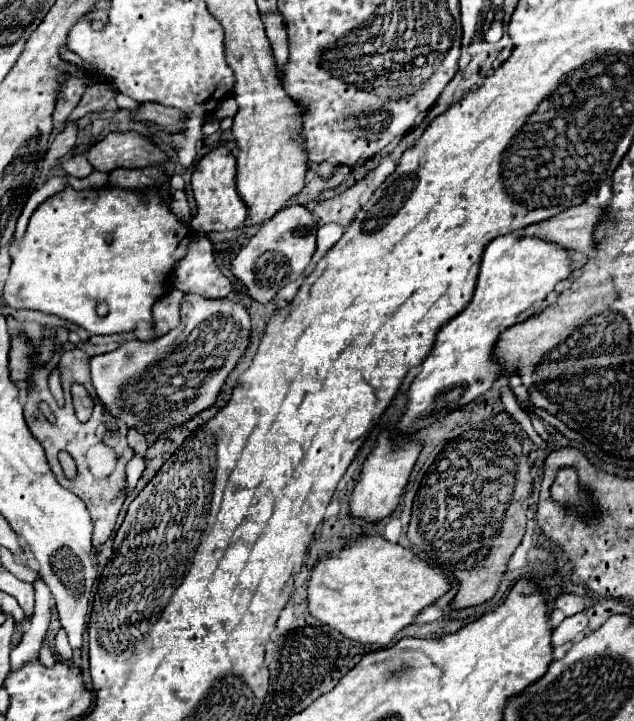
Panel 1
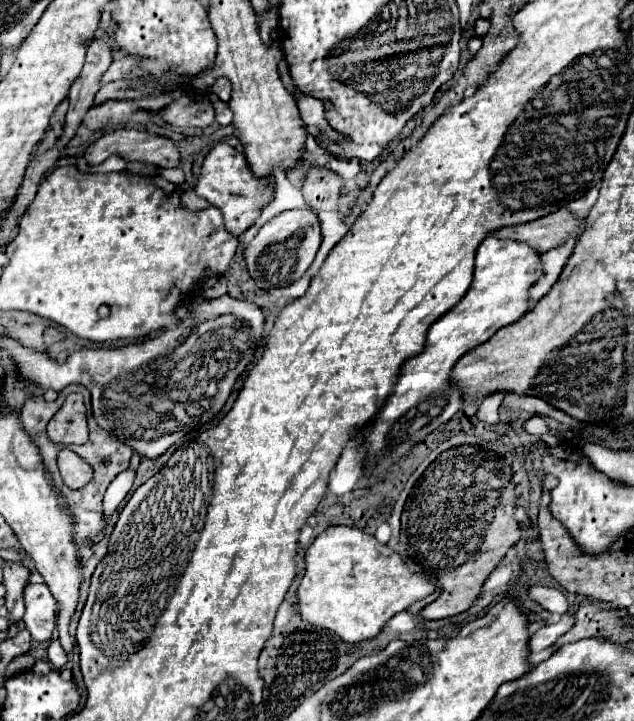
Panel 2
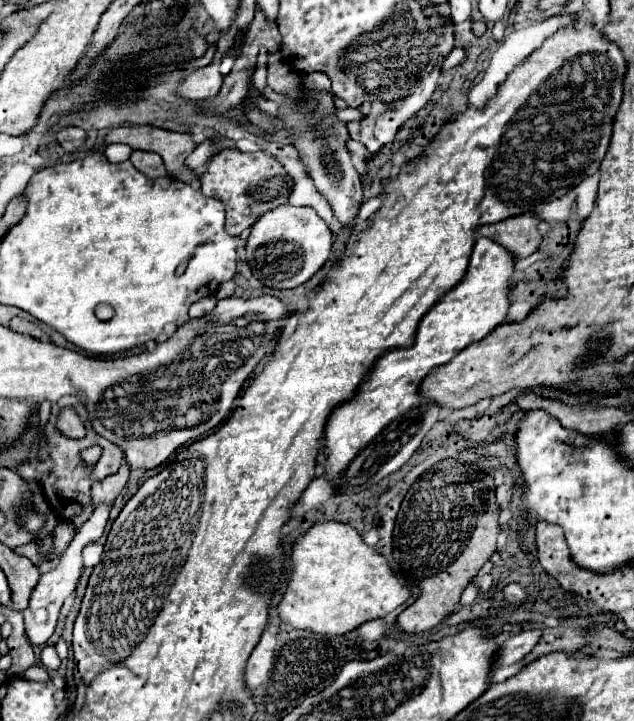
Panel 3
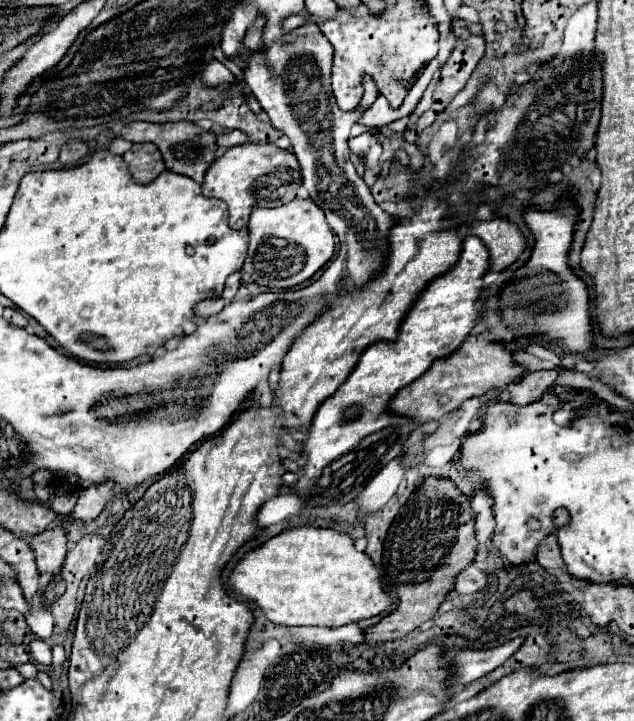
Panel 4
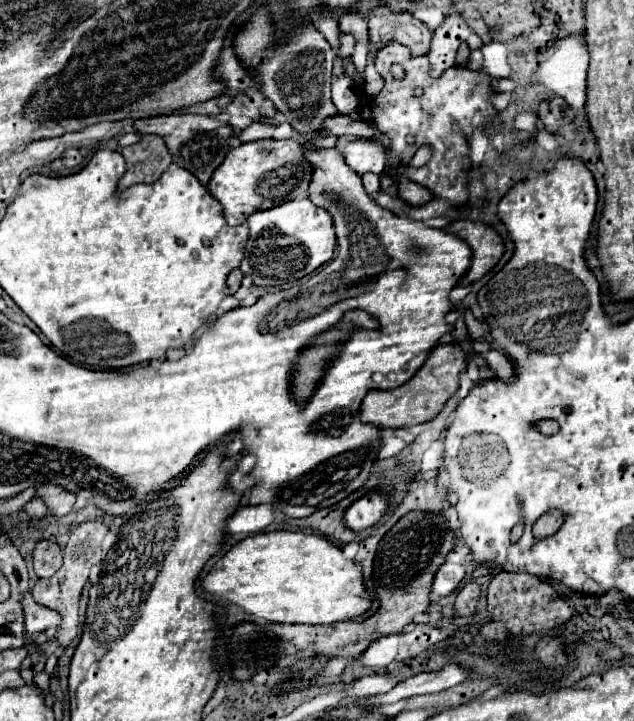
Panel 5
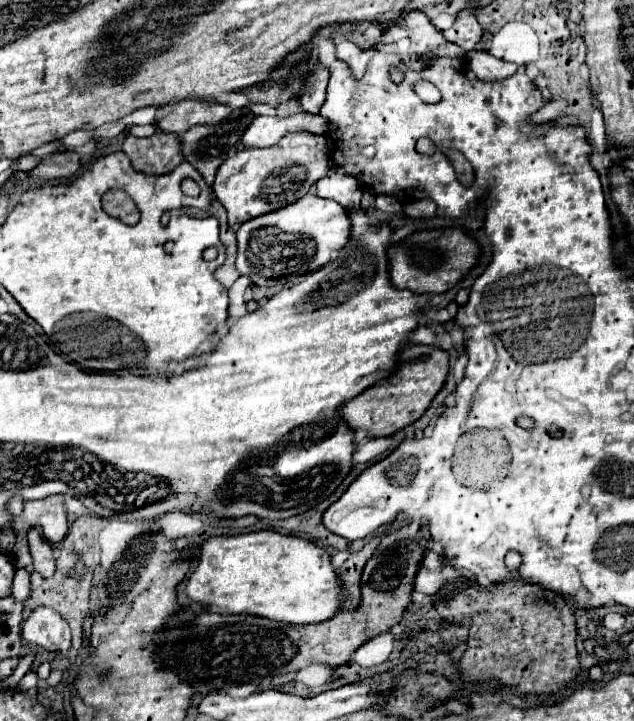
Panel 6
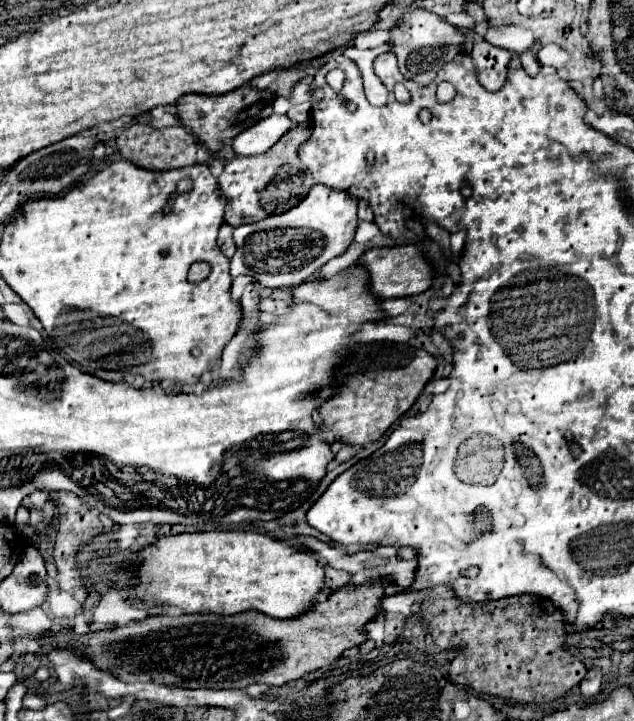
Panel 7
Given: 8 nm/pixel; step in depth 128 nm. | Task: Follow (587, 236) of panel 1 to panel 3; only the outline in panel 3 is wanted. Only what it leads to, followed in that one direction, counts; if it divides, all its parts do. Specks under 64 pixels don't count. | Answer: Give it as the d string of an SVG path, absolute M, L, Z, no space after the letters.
M532 214L506 218L496 224L494 242L504 246L514 256L514 260L526 258L534 254L542 242L542 236L536 224L538 224L538 218L534 218Z

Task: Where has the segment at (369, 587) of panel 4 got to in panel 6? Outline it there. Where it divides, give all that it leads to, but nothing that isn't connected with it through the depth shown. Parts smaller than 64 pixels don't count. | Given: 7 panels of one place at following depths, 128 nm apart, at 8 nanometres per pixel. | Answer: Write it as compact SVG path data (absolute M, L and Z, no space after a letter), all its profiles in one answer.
M258 530L204 540L192 560L186 596L213 613L262 616L286 624L316 624L328 620L340 608L342 588L326 550L304 538Z

